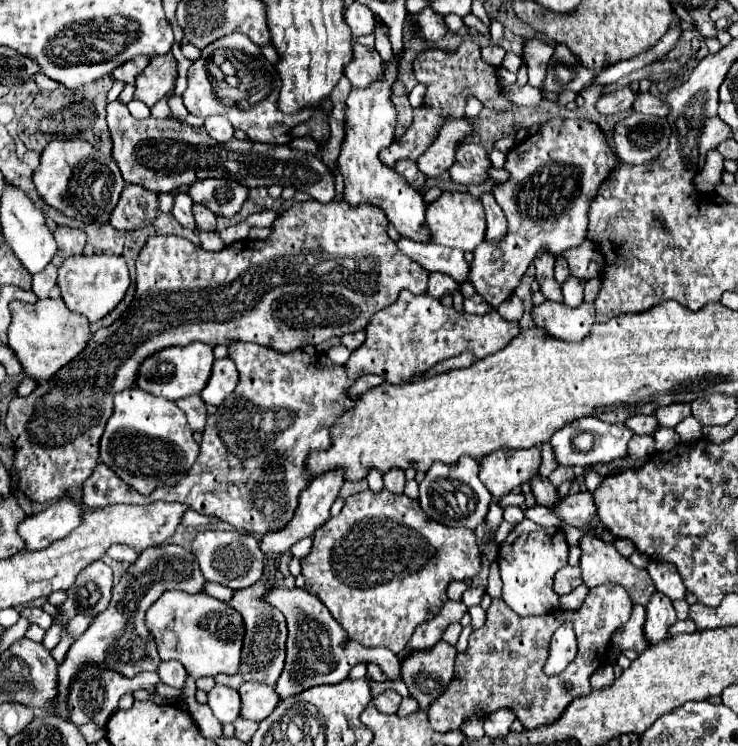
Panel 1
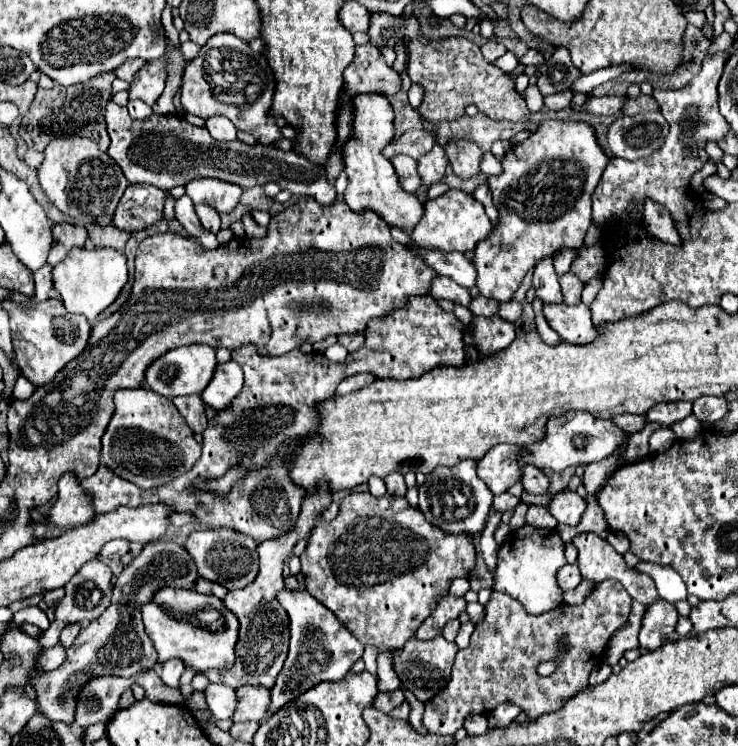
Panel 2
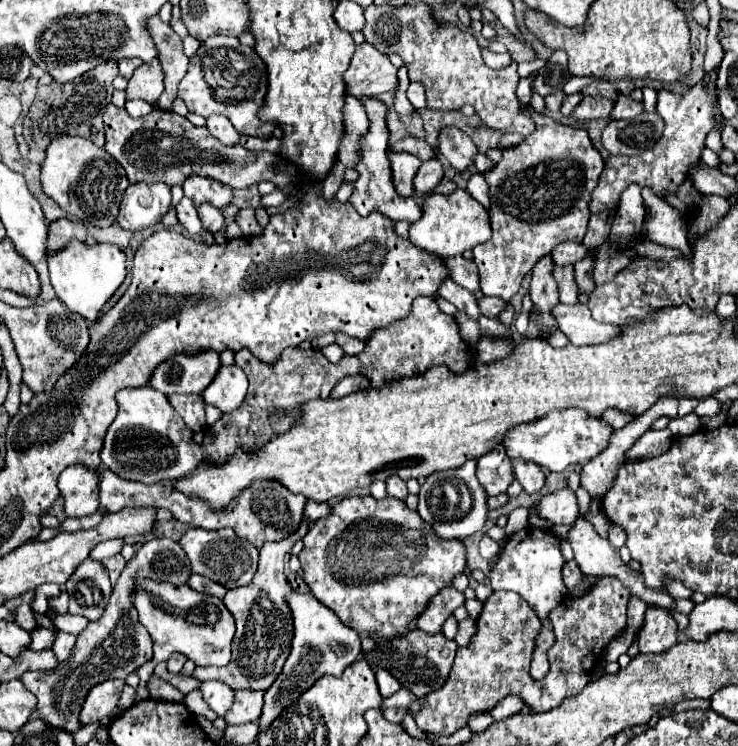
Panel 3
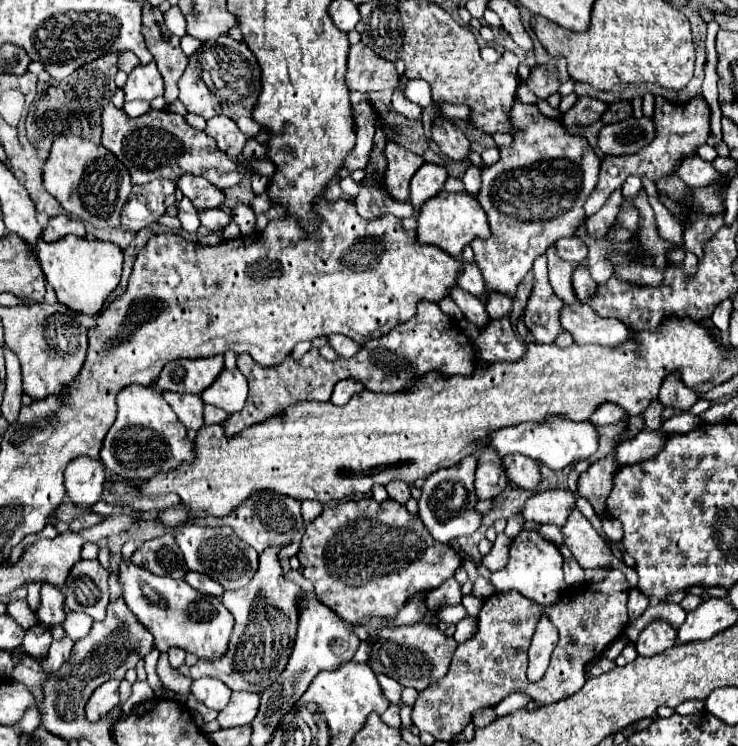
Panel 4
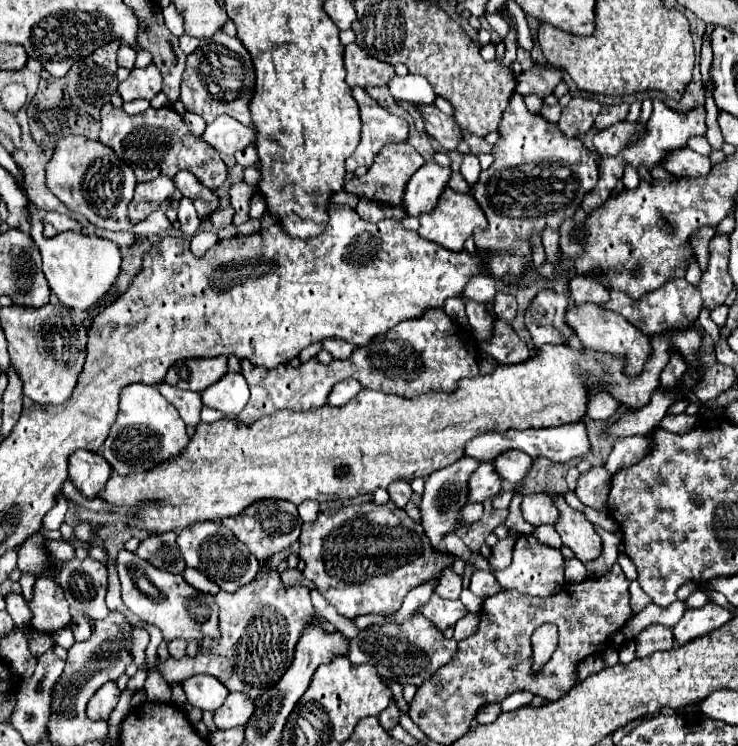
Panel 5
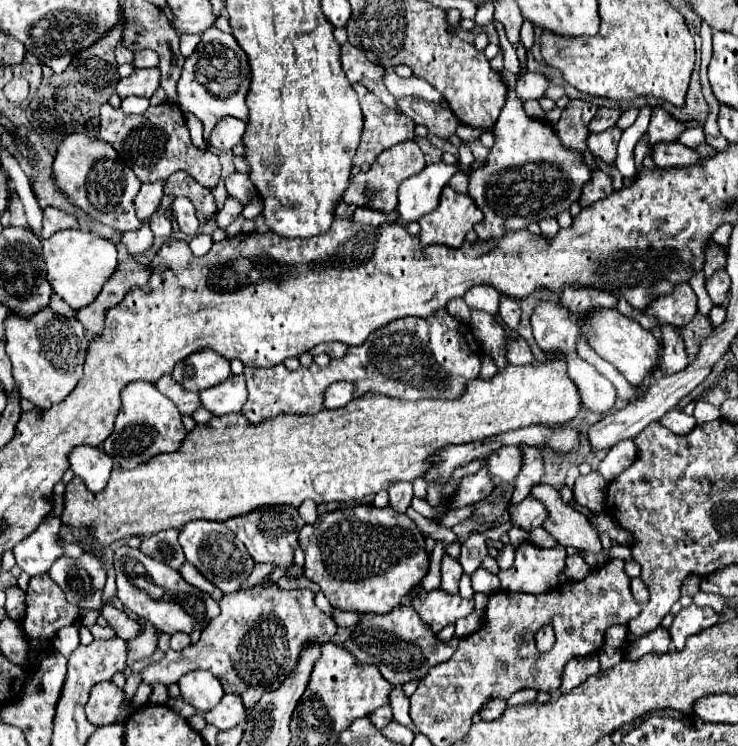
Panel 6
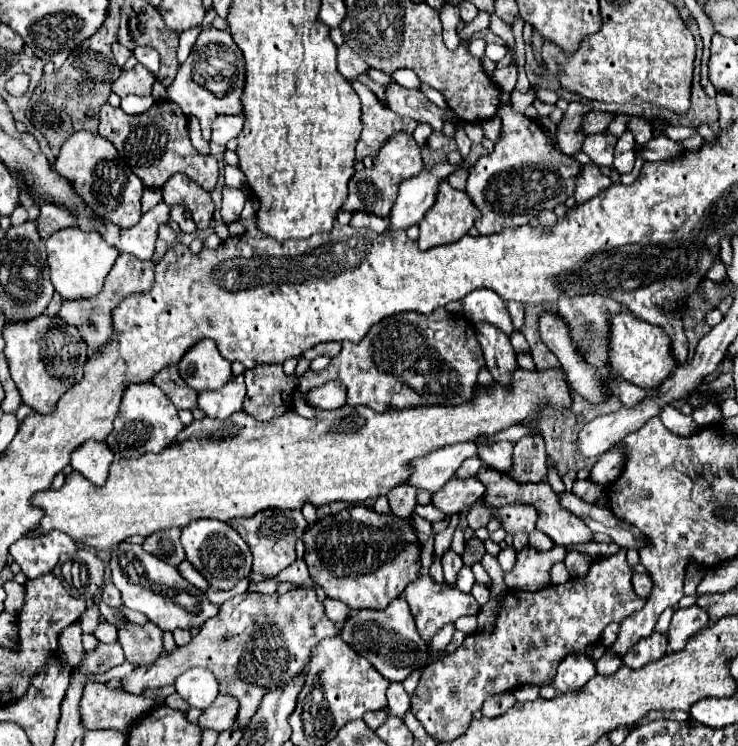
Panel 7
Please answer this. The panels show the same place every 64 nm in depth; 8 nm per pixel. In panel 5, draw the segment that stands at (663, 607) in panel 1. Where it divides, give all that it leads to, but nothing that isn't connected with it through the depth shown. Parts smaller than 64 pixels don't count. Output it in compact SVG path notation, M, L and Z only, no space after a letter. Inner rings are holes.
M660 624L648 626L648 628L644 628L644 630L636 636L634 642L636 642L636 656L638 656L638 658L650 656L650 654L660 652L660 650L670 650L670 648L674 646L672 628L660 626Z

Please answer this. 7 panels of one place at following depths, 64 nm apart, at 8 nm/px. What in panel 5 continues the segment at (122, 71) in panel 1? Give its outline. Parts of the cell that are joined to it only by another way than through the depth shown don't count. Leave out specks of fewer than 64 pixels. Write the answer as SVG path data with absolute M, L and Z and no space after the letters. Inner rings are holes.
M120 46L120 50L118 50L118 66L126 68L126 70L132 70L134 62L136 62L136 52L132 48L128 48L128 46Z

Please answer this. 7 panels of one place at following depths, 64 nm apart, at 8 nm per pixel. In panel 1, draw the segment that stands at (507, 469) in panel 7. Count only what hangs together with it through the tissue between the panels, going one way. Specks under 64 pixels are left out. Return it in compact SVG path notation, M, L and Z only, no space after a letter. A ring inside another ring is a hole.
M534 476L534 478L530 480L530 486L532 486L532 494L534 494L534 498L536 498L538 504L548 506L548 508L552 510L552 506L556 506L556 502L560 502L558 490L556 490L546 478Z

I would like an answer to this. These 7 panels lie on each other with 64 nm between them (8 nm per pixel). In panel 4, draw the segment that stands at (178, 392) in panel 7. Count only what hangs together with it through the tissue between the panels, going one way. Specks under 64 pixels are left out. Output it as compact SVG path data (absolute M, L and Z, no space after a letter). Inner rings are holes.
M164 392L164 400L172 406L178 420L188 430L200 430L204 426L204 402L200 394L178 394L178 392Z

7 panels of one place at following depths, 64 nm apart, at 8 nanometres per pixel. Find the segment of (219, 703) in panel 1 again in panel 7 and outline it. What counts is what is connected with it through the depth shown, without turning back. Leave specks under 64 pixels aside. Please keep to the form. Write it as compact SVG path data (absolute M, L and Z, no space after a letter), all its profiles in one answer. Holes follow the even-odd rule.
M190 668L190 670L186 670L184 674L180 674L176 678L174 686L176 686L176 692L190 706L200 708L200 710L206 710L216 700L216 696L220 694L216 678L204 668Z

